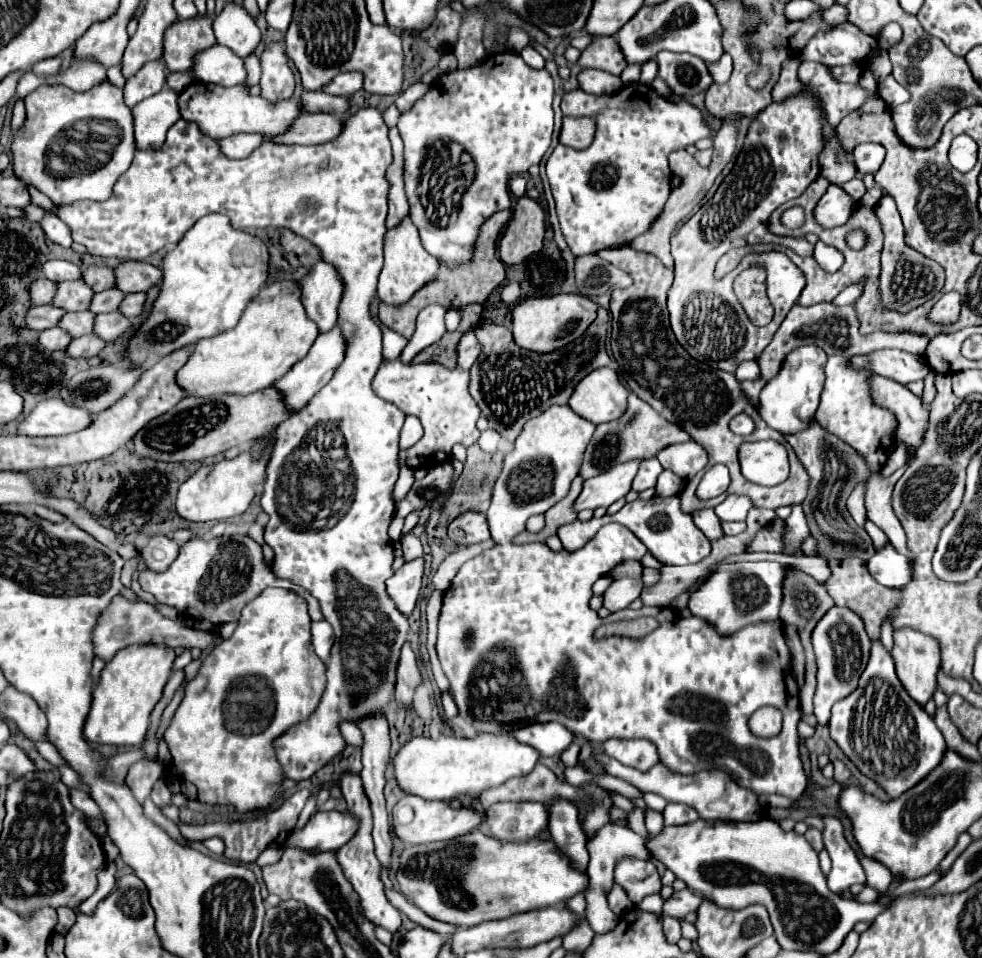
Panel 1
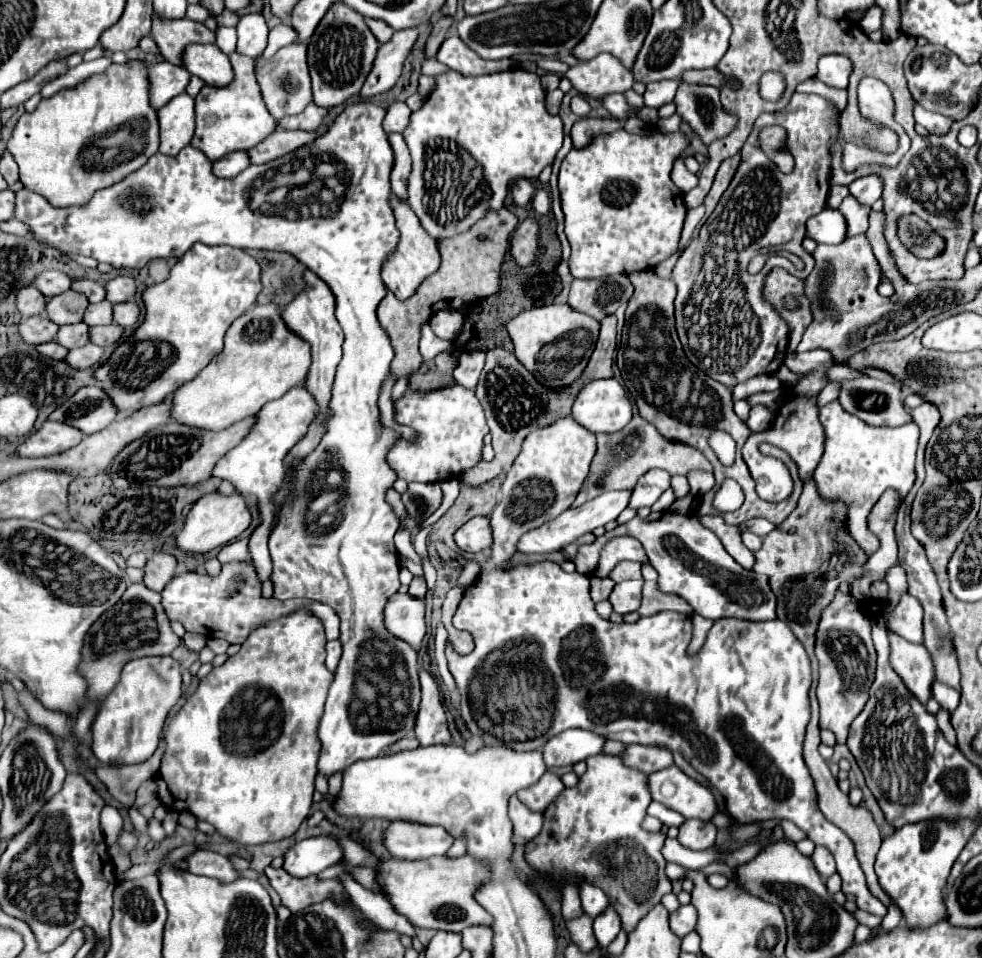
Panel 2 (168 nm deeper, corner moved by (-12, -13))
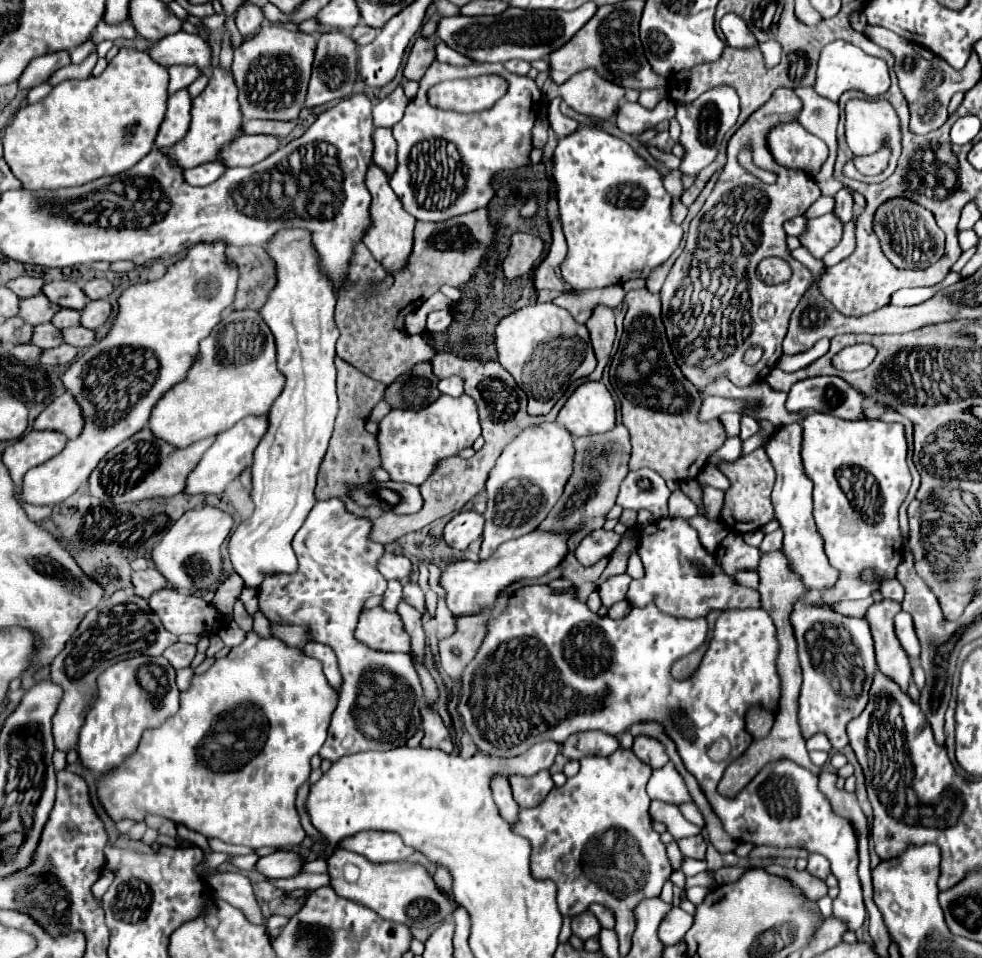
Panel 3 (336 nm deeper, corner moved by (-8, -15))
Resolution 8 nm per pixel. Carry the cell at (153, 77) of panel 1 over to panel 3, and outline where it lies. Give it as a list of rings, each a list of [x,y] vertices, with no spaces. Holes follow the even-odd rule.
[[[169,67],[169,75],[169,95],[173,95],[175,91],[189,87],[189,83],[193,83],[201,75],[201,71],[197,71],[197,67]]]

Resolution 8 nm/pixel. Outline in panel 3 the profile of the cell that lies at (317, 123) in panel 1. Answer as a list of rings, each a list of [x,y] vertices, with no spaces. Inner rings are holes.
[[[239,135],[221,151],[219,161],[225,167],[251,167],[279,149],[279,139],[271,135]]]

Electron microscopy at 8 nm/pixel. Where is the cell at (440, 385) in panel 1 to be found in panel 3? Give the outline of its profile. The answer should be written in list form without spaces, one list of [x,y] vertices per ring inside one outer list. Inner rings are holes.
[[[441,395],[425,409],[393,409],[379,421],[377,443],[381,455],[381,467],[389,473],[391,481],[421,485],[435,469],[439,459],[453,457],[461,449],[473,447],[473,441],[481,435],[477,419],[477,407],[469,395],[449,397]]]

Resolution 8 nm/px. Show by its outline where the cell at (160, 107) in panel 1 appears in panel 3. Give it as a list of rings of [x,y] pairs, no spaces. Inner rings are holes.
[[[181,89],[169,97],[165,121],[159,127],[155,147],[171,147],[187,133],[191,123],[191,95],[187,89]]]

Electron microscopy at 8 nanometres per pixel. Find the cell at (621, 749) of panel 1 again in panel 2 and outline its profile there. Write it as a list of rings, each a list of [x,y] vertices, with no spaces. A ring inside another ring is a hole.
[[[627,745],[621,753],[621,759],[625,761],[625,765],[629,765],[631,769],[641,769],[641,773],[645,775],[673,765],[673,755],[667,749],[647,745]]]

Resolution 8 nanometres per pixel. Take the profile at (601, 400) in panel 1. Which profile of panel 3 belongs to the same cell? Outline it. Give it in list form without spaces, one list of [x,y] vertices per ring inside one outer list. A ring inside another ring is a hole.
[[[587,381],[567,399],[557,423],[573,437],[607,433],[615,427],[615,401],[601,381]]]

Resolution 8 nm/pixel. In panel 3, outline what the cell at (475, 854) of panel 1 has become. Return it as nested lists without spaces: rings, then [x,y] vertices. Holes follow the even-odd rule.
[[[337,849],[327,859],[327,873],[331,879],[329,885],[333,887],[333,891],[337,891],[339,897],[361,903],[373,909],[383,919],[397,921],[407,927],[435,927],[443,921],[449,921],[451,913],[457,907],[453,899],[449,899],[435,887],[433,877],[425,871],[425,867],[417,863],[399,861],[375,865],[361,855]]]

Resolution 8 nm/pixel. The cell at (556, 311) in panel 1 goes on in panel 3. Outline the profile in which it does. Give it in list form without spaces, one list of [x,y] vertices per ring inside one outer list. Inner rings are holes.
[[[535,303],[503,317],[495,329],[495,347],[497,361],[527,393],[529,415],[547,415],[569,383],[591,375],[597,365],[585,325],[575,323],[569,311],[553,303]]]

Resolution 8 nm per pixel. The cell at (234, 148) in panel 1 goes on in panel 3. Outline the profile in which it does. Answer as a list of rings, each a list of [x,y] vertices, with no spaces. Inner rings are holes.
[[[211,161],[211,163],[197,165],[193,169],[183,169],[183,179],[189,185],[199,185],[201,187],[201,185],[211,185],[223,173],[225,173],[225,165],[221,161]]]

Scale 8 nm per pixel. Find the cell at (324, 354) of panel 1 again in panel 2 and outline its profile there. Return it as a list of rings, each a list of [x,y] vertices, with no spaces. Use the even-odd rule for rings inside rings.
[[[305,383],[295,385],[291,391],[287,391],[281,399],[269,401],[259,413],[257,423],[251,429],[251,433],[235,447],[231,449],[213,469],[215,477],[229,479],[235,489],[243,495],[255,495],[261,505],[261,525],[253,531],[249,539],[249,553],[257,567],[259,579],[265,581],[271,575],[271,557],[267,549],[267,541],[273,529],[269,529],[269,521],[273,521],[273,493],[277,493],[283,477],[285,477],[285,453],[293,449],[293,445],[305,437],[309,431],[309,425],[317,417],[317,401],[313,401],[313,395],[305,389]]]

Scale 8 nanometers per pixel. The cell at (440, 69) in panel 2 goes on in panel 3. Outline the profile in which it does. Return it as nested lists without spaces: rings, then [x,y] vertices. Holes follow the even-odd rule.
[[[399,85],[393,93],[389,93],[381,103],[377,103],[373,107],[375,127],[393,127],[397,121],[401,121],[407,103],[409,103],[409,99],[405,97],[405,93]]]

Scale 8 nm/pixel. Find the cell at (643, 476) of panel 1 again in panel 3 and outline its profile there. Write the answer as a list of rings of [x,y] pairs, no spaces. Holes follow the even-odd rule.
[[[637,469],[627,473],[627,477],[621,483],[617,505],[623,509],[647,509],[653,513],[655,519],[667,517],[667,501],[669,501],[669,487],[665,485],[665,479],[653,471],[653,469]]]

